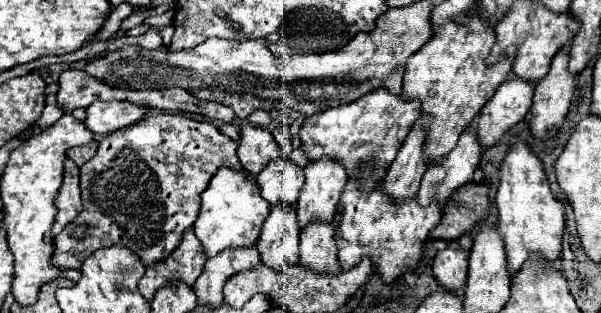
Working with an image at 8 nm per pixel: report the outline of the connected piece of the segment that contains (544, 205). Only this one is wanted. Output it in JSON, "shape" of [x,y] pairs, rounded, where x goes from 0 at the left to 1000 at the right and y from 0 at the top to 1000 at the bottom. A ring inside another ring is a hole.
{"shape":[[[860,438],[854,450],[847,489],[840,495],[840,514],[834,534],[834,591],[827,604],[824,649],[830,668],[827,732],[840,776],[847,885],[857,885],[864,872],[864,859],[870,853],[870,840],[887,808],[897,808],[910,834],[930,827],[937,719],[940,719],[937,649],[930,649],[920,629],[910,559],[903,546],[900,514],[894,508],[894,495]]]}

